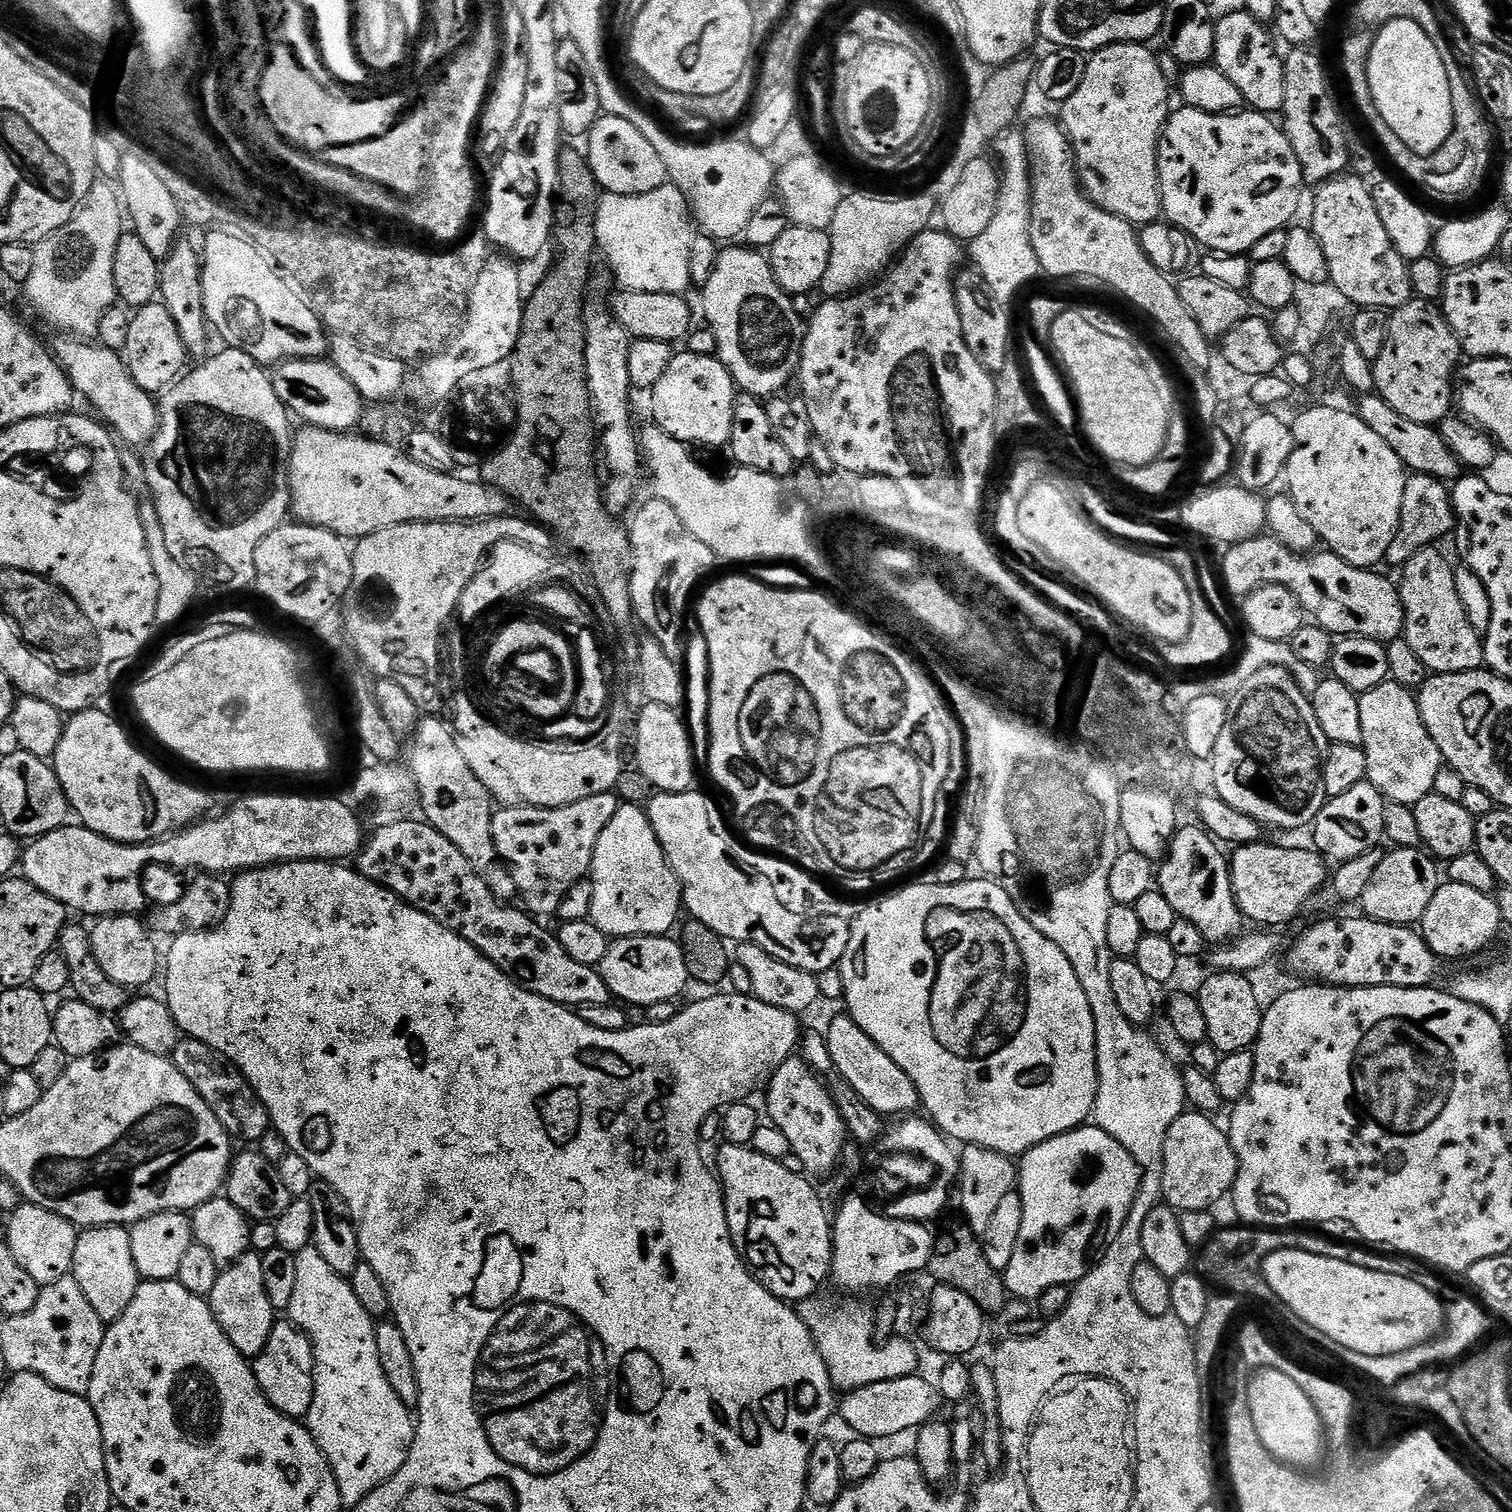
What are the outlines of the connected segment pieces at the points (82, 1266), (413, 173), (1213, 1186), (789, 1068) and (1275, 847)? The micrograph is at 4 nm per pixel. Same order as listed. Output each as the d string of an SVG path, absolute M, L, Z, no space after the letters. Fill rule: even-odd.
M124 1226L86 1228L77 1235L71 1276L77 1280L95 1313L105 1322L117 1320L134 1302L134 1294L142 1278L134 1266L134 1250L130 1250L130 1231Z
M423 110L410 112L386 134L361 144L343 144L337 148L328 148L323 152L322 160L332 167L352 171L354 174L388 189L400 198L414 195L424 180L424 159L428 160L430 156L430 147L428 148L430 116Z
M1186 1110L1166 1134L1160 1186L1167 1207L1179 1213L1215 1209L1215 1204L1223 1196L1225 1199L1236 1185L1238 1162L1232 1144L1228 1141L1227 1131L1212 1120L1215 1119L1211 1115Z
M790 1058L767 1081L767 1088L767 1119L772 1126L786 1134L790 1152L802 1161L805 1173L816 1178L833 1173L846 1151L846 1129L842 1114L832 1101L825 1081L808 1067L803 1058Z
M1259 842L1254 844L1242 844L1231 853L1230 867L1232 870L1232 889L1234 898L1240 907L1245 921L1256 926L1268 926L1264 924L1288 924L1308 903L1312 895L1319 893L1330 879L1330 868L1319 852L1308 848L1283 848L1280 844L1266 844Z

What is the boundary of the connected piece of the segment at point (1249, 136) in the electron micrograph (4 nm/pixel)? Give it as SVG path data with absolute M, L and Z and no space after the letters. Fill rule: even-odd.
M1180 106L1168 117L1160 134L1156 153L1160 175L1160 206L1167 223L1190 234L1213 253L1248 254L1256 242L1279 228L1293 223L1292 215L1300 208L1300 191L1305 191L1302 166L1294 154L1287 134L1271 115L1255 110L1231 114L1203 112Z

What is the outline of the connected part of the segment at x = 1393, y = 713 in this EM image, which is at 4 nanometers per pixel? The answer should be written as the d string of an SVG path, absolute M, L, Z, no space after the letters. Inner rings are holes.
M1389 678L1374 686L1374 690L1359 693L1359 698L1367 780L1382 793L1385 801L1409 806L1418 803L1433 791L1442 757L1422 722L1417 697Z

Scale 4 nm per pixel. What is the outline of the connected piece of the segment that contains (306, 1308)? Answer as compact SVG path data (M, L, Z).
M311 1246L296 1253L294 1298L290 1298L290 1306L286 1310L286 1316L291 1323L297 1324L306 1333L308 1340L312 1343L312 1356L316 1359L316 1365L314 1366L314 1402L310 1402L306 1427L314 1438L318 1450L322 1450L322 1454L338 1482L338 1494L342 1498L345 1509L350 1510L354 1506L358 1506L358 1502L362 1502L362 1498L366 1498L374 1490L381 1488L390 1478L394 1478L394 1474L398 1474L398 1470L402 1470L402 1462L406 1462L406 1458L410 1454L410 1446L416 1438L414 1416L410 1409L404 1405L402 1398L398 1398L398 1394L394 1394L390 1382L386 1382L386 1373L382 1370L382 1362L378 1362L378 1345L374 1339L377 1321L370 1314L366 1314L362 1302L358 1302L358 1294L354 1294L351 1283L345 1277L338 1275L323 1260L322 1254L318 1254L318 1250Z

